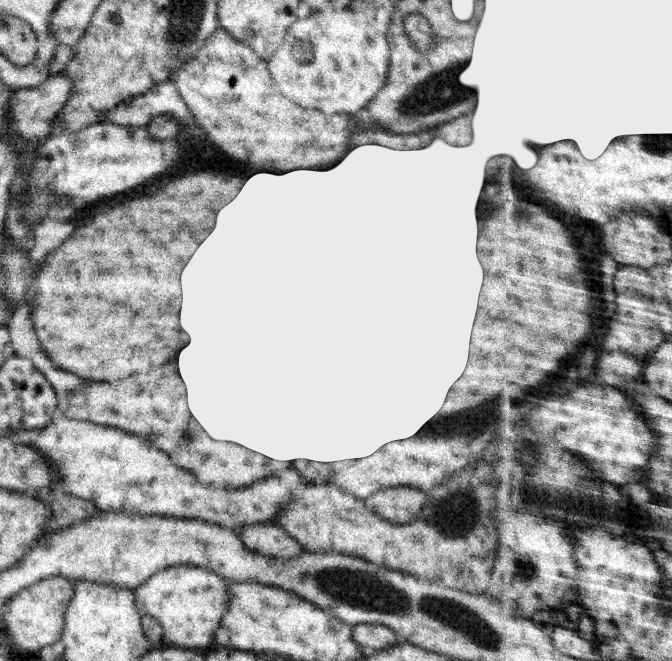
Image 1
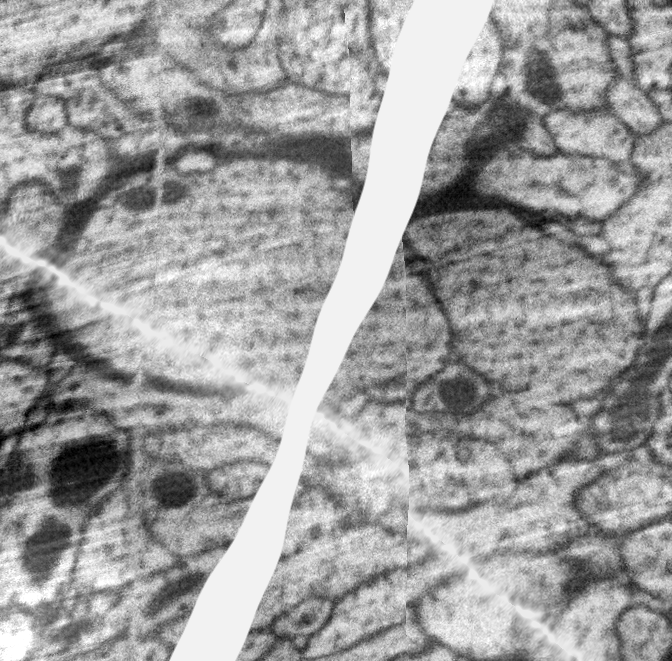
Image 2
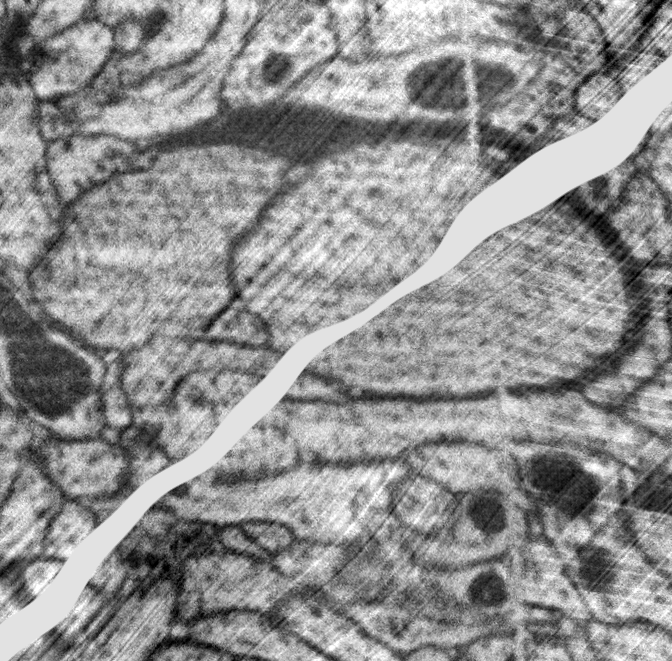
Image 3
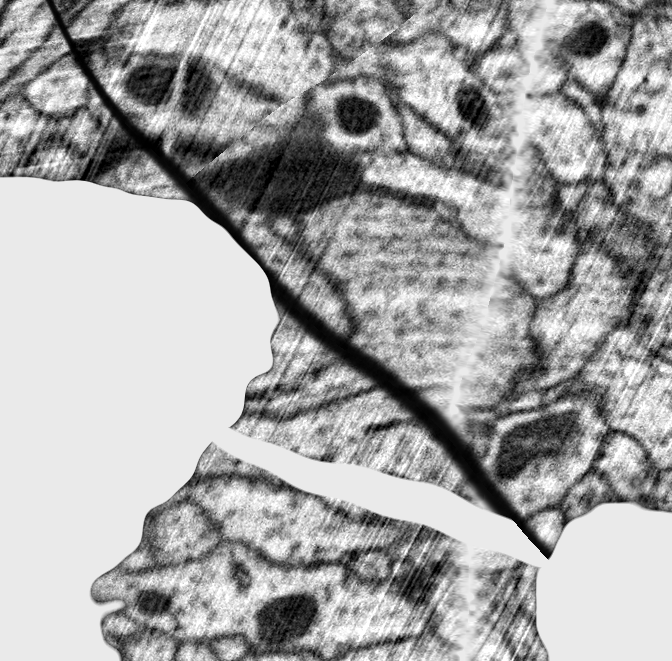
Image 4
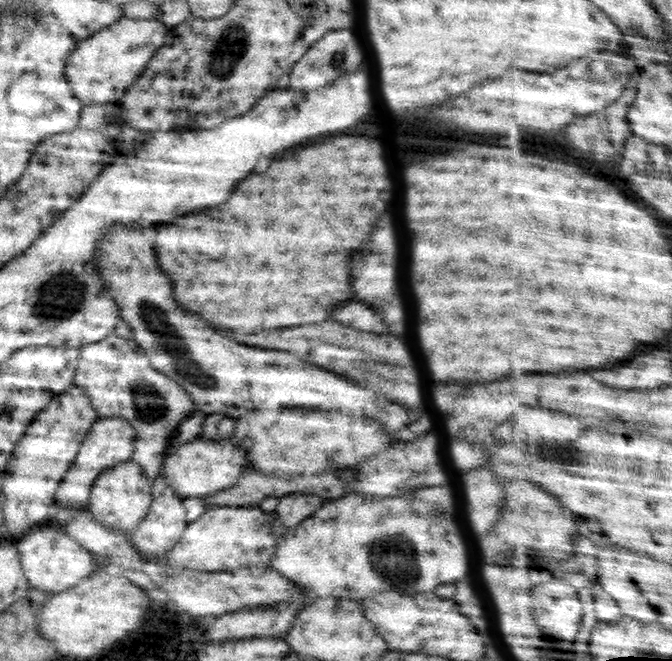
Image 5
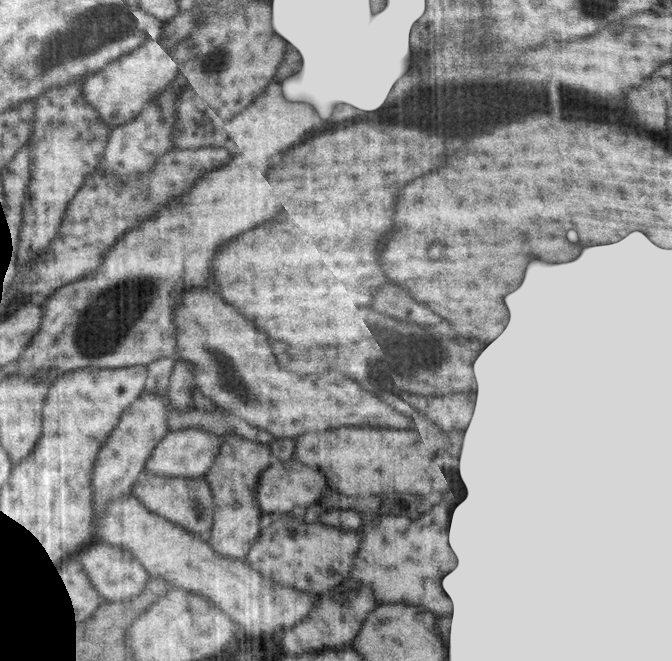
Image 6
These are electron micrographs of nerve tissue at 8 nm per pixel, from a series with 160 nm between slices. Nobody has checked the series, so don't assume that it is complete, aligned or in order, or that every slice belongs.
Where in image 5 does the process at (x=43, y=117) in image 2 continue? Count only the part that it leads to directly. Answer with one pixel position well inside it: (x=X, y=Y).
(x=663, y=115)

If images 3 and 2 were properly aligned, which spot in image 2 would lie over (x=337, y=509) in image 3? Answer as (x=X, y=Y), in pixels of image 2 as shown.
(x=340, y=502)

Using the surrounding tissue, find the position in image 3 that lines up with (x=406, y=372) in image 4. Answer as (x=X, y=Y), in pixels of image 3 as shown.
(x=193, y=323)

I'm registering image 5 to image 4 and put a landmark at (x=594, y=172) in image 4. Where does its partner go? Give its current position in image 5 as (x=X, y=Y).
(x=92, y=89)

